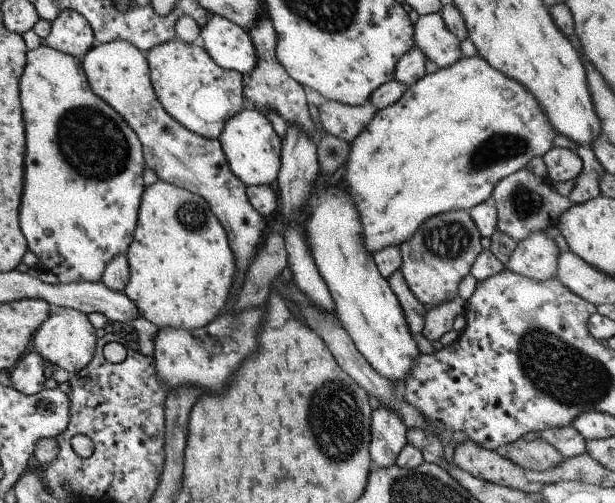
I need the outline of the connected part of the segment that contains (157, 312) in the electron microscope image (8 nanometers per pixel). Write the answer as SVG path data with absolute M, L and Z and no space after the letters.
M159 179L142 190L136 227L125 254L129 274L121 292L134 302L141 317L158 329L182 328L192 332L209 324L227 302L236 276L236 258L228 246L228 236L206 200Z

